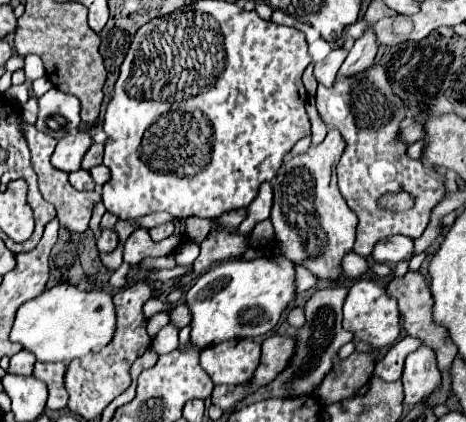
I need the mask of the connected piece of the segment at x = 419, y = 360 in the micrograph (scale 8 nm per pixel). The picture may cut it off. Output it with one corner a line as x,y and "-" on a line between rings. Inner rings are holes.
430,347
416,349
406,357
402,383
406,405
416,405
440,385
440,369
436,365
436,355

